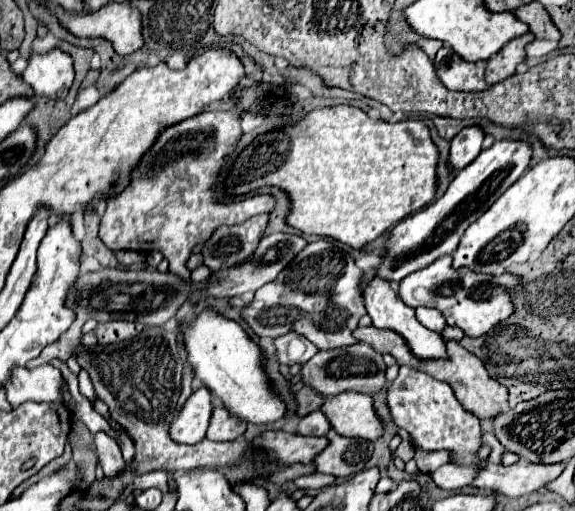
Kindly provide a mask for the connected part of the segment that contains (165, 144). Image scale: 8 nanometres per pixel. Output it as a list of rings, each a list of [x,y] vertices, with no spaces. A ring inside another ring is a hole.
[[[234,111],[198,113],[196,117],[164,129],[152,149],[144,153],[140,165],[132,171],[128,189],[108,199],[100,219],[100,237],[104,245],[112,251],[160,251],[170,261],[170,271],[182,281],[190,281],[191,270],[186,267],[186,261],[200,241],[212,237],[216,227],[224,223],[242,225],[252,215],[272,213],[276,199],[268,193],[248,195],[230,205],[216,199],[218,175],[226,157],[236,149],[236,135],[242,135],[242,129]]]

